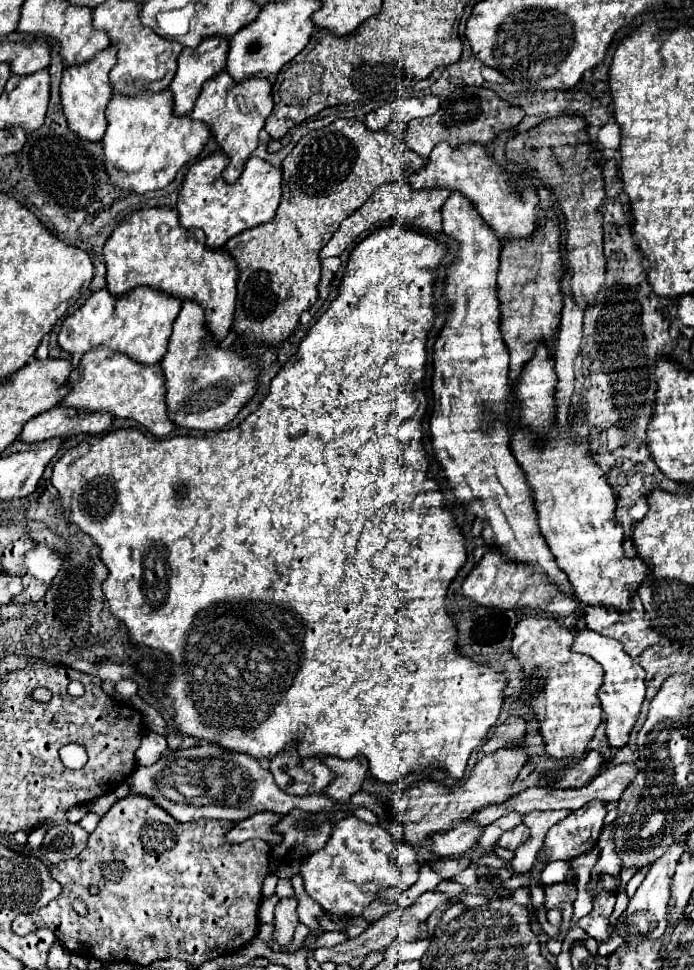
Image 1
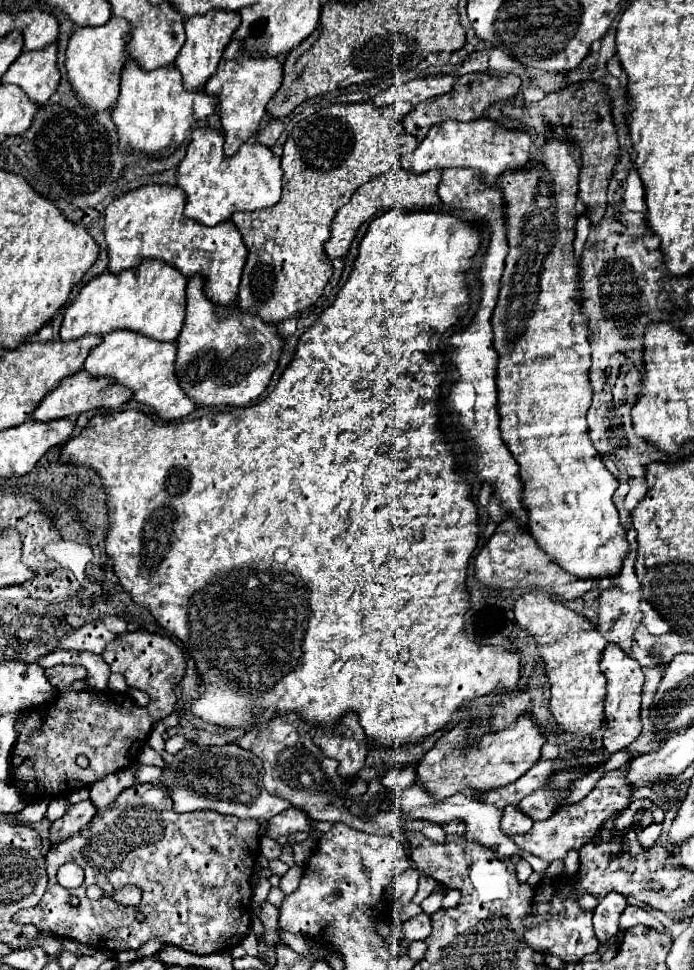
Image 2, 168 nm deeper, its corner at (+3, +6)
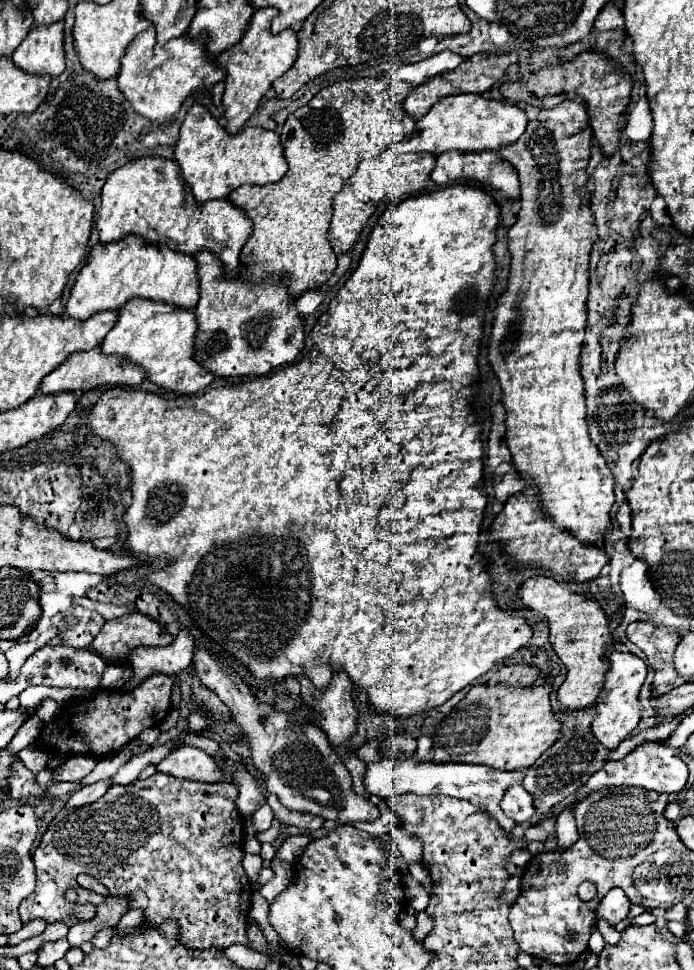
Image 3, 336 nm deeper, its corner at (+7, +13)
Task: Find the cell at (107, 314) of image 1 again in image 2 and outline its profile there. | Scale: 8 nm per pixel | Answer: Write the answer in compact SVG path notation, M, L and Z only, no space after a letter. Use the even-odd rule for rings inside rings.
M143 261L137 269L119 275L105 271L91 279L67 307L59 335L63 341L71 341L83 335L129 329L155 341L175 341L185 317L185 287L187 277L163 261Z

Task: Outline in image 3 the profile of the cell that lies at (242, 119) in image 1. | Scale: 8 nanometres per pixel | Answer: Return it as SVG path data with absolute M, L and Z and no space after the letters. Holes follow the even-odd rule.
M271 6L255 10L255 14L251 18L251 26L245 32L243 40L217 56L217 64L227 70L223 106L225 106L225 116L227 116L227 132L231 132L231 134L239 132L243 128L247 118L257 110L259 100L271 88L273 80L283 76L297 60L297 46L299 46L297 32L283 30L279 34L271 34L269 26L275 16L277 16L277 10Z

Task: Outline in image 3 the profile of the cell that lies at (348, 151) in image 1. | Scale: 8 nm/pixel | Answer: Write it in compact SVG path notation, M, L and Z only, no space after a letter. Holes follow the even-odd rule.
M377 76L377 78L355 78L355 80L341 80L341 82L335 82L333 86L327 86L323 90L319 90L313 100L309 104L305 104L303 108L295 110L293 114L287 116L283 128L281 128L281 142L283 142L283 148L285 148L285 158L289 162L289 170L287 174L279 180L279 182L273 182L273 184L263 184L263 186L257 186L257 184L245 184L245 186L239 186L237 190L233 190L229 194L229 200L239 206L241 210L245 210L245 214L249 216L249 220L253 222L253 234L251 238L247 240L247 244L243 246L241 250L241 256L239 256L239 270L237 270L237 276L241 280L249 280L249 282L259 282L259 280L265 280L265 278L281 278L283 284L287 284L289 288L289 294L291 296L301 296L305 290L311 290L323 282L327 282L331 276L333 276L333 270L337 268L337 256L329 244L329 224L331 224L331 204L333 204L333 196L341 190L341 186L349 180L349 176L357 170L359 162L365 160L365 158L375 158L377 154L381 154L381 150L385 150L389 144L393 142L401 142L401 140L407 140L411 134L413 134L413 128L415 128L415 120L403 110L403 100L405 96L413 90L413 84L409 82L403 82L399 80L397 76Z

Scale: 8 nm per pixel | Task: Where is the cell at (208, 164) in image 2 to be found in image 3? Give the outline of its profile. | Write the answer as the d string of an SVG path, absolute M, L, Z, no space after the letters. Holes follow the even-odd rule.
M193 104L181 124L179 140L175 144L175 160L179 162L181 174L197 202L227 198L231 190L243 184L279 182L287 172L281 140L273 130L243 128L237 134L229 134L201 104Z

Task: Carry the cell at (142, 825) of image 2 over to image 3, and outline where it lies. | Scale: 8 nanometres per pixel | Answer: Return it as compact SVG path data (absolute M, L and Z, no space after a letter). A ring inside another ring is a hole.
M155 772L151 778L147 780L137 780L137 782L131 782L127 786L121 786L121 784L115 784L107 790L107 794L103 798L99 798L97 802L93 804L85 804L85 806L79 806L79 808L63 808L49 824L47 832L43 834L39 846L35 848L33 852L33 862L35 862L35 874L37 874L37 886L35 886L35 892L31 896L27 896L21 904L19 904L19 914L21 914L21 922L31 922L35 918L45 918L47 922L57 922L57 920L65 920L69 926L77 924L77 918L71 914L71 904L65 900L65 892L69 888L75 888L77 890L77 904L85 904L85 902L91 902L91 904L99 904L103 900L101 894L95 894L95 892L89 892L89 890L83 890L79 884L77 884L77 876L81 872L97 878L111 894L115 896L125 896L129 894L133 900L131 900L131 908L139 908L145 912L145 924L149 926L159 926L161 922L165 920L173 920L179 924L181 928L181 942L185 942L185 946L189 948L209 948L209 946L217 946L217 948L227 948L231 944L243 944L243 946L249 946L249 938L247 938L247 918L249 918L249 908L251 908L251 894L253 894L253 886L241 866L241 860L243 860L243 844L245 844L245 832L243 832L243 816L237 812L237 806L235 806L235 800L237 800L237 786L235 784L203 784L203 782L187 782L183 778L173 778L169 774L161 774L161 772Z

